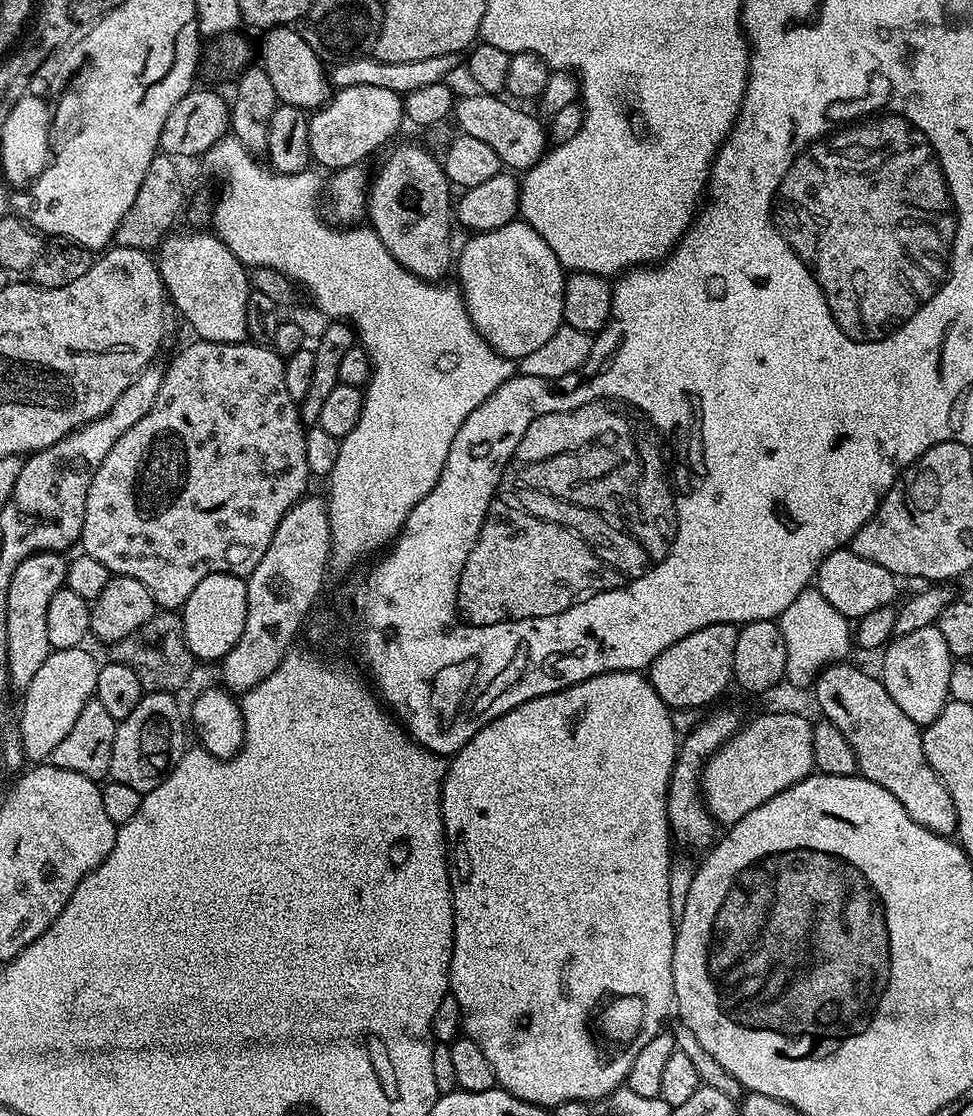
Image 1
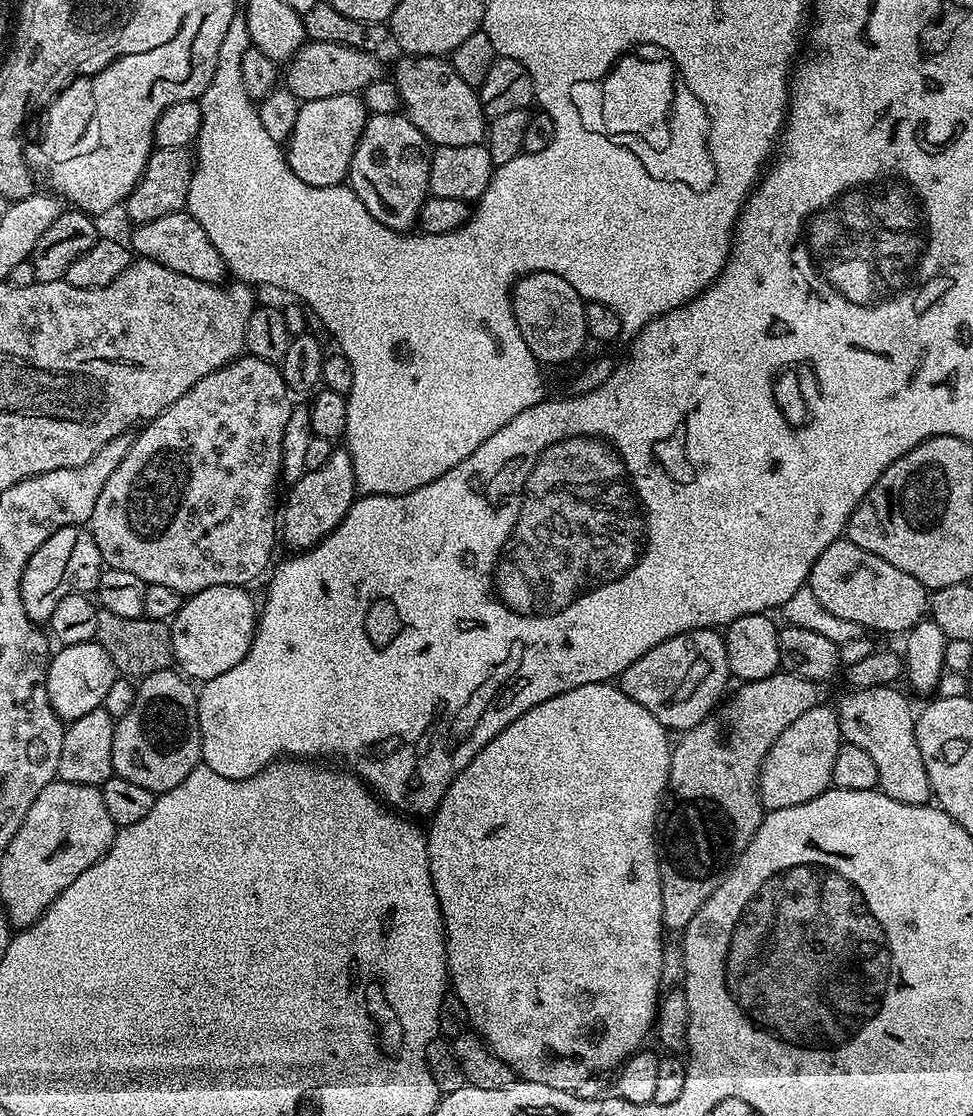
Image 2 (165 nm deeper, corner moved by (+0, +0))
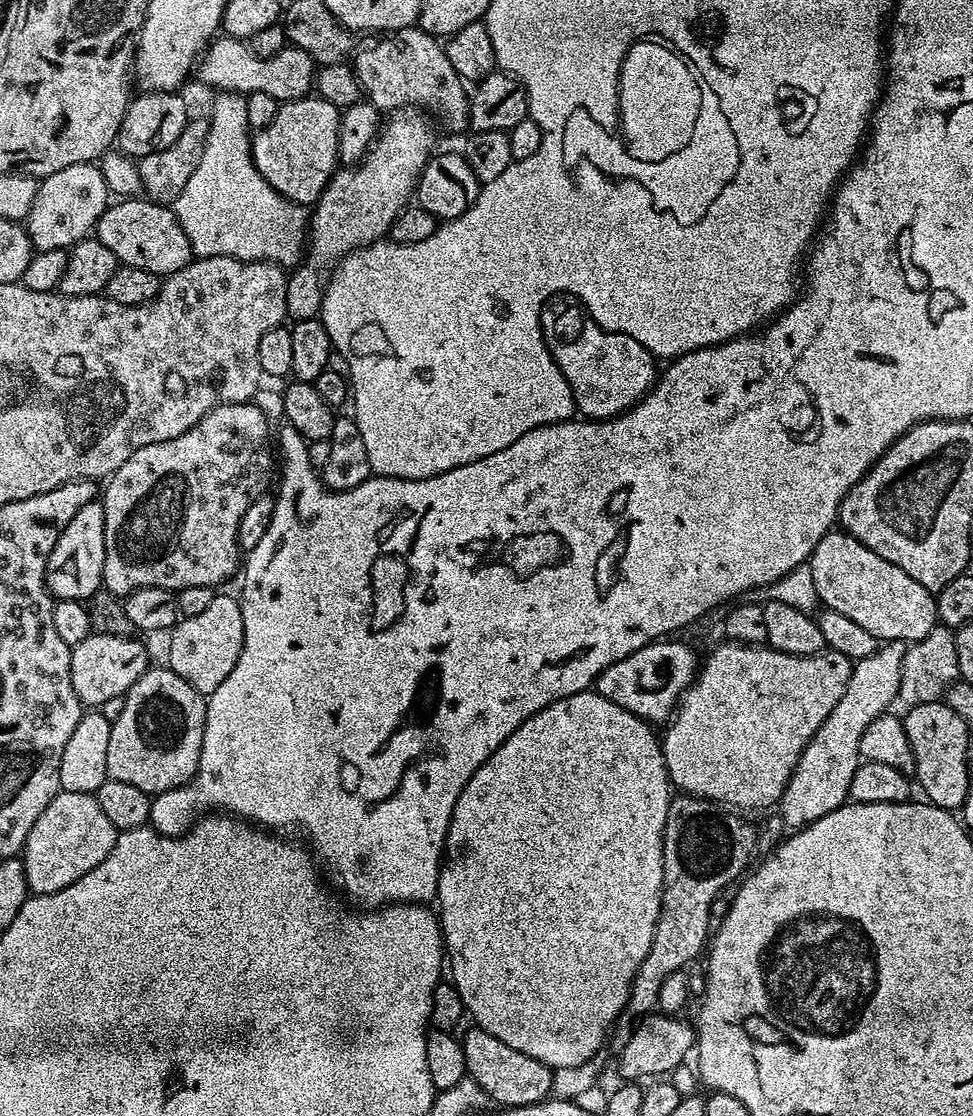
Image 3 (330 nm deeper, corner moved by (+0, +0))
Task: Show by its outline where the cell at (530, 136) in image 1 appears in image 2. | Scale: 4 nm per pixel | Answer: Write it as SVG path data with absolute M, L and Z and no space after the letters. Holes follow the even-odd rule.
M407 54L399 57L396 64L394 79L396 89L400 95L403 115L408 117L418 130L428 139L432 146L474 146L484 144L486 140L486 117L477 89L466 86L458 74L454 74L451 63L447 59L438 56L410 56Z

